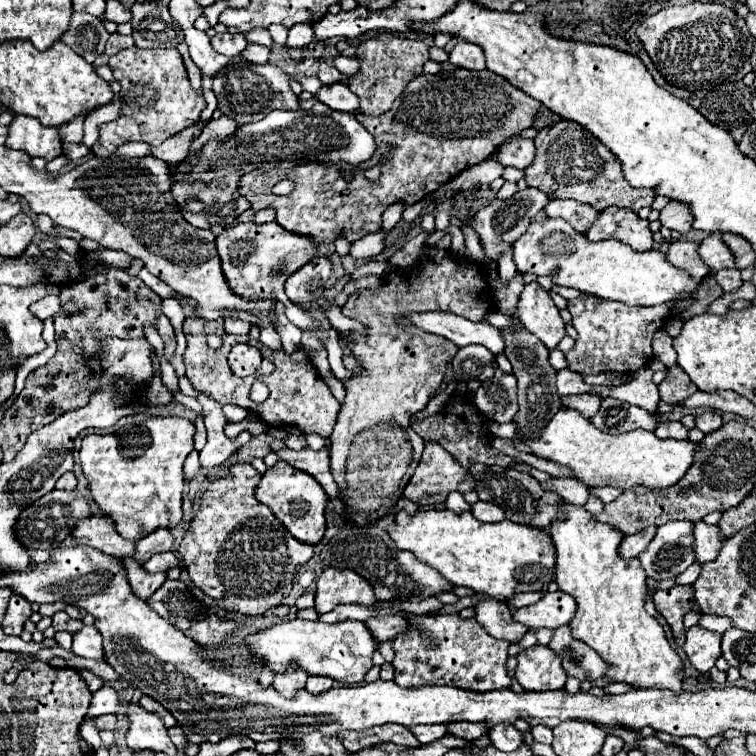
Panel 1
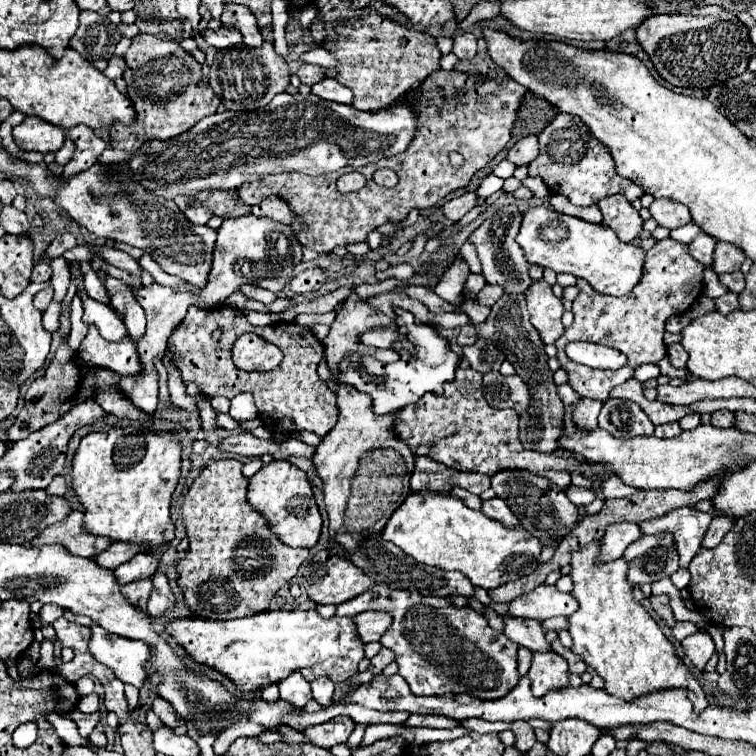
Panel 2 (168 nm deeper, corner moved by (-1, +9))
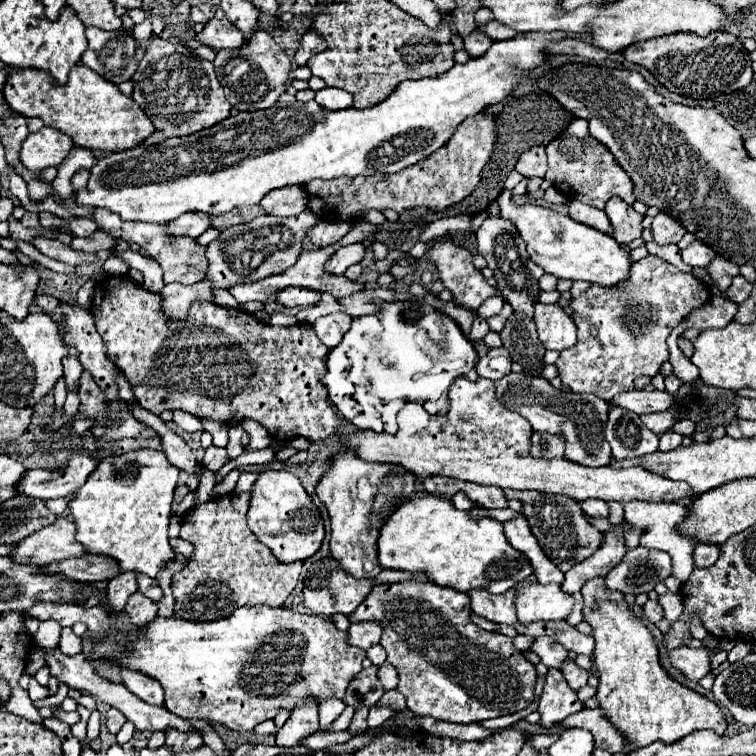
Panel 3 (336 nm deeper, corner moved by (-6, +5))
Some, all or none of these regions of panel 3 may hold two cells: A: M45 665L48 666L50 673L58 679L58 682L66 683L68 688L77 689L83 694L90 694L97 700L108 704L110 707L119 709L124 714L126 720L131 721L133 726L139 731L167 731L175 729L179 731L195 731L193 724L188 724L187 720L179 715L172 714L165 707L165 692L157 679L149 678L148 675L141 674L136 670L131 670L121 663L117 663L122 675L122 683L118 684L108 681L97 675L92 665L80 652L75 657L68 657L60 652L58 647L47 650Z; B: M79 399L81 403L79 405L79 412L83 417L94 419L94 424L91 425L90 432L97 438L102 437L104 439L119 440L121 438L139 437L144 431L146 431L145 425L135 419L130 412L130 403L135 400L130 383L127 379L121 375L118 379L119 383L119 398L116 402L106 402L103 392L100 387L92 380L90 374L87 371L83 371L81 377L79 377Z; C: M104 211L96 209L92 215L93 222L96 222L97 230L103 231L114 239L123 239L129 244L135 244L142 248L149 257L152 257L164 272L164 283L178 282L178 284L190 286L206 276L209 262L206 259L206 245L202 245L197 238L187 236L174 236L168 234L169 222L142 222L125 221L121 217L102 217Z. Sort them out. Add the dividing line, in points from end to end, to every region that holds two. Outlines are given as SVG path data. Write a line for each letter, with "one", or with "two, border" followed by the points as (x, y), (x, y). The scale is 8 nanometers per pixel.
A: two, border (123, 683), (131, 692), (146, 702), (164, 706)
B: one
C: one

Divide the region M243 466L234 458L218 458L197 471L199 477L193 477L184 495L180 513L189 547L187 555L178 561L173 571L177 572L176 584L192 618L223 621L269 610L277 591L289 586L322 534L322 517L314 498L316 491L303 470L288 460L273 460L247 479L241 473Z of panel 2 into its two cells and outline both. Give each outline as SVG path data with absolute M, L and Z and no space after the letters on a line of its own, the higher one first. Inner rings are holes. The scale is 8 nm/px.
M218 458L216 461L213 461L211 465L207 465L205 468L201 468L197 471L196 474L199 474L199 477L197 477L197 479L193 477L189 491L184 495L180 513L181 521L183 521L183 525L187 530L186 535L187 538L189 538L189 547L187 555L178 561L177 565L173 567L173 571L177 572L176 584L179 585L179 589L181 589L181 593L183 593L182 597L184 597L185 605L187 605L189 611L191 611L191 615L193 615L192 618L200 617L203 619L223 621L249 617L250 615L256 615L257 613L269 610L272 599L275 598L277 591L283 586L286 586L286 588L289 586L291 579L295 577L302 564L309 559L312 553L312 551L307 548L289 547L284 543L280 543L279 538L276 538L273 532L271 532L267 520L264 520L263 515L256 513L256 511L251 508L251 504L246 503L247 486L249 481L241 473L243 466L244 465L241 461L235 460L234 458Z
M273 460L248 479L246 503L263 515L271 532L289 547L315 549L321 536L322 517L314 498L315 489L303 470L288 460Z

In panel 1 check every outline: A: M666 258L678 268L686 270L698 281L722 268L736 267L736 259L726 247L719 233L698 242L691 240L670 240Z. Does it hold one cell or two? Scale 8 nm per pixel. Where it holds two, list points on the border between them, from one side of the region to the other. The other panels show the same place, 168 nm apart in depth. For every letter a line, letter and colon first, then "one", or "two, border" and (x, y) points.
A: two, border (699, 243), (697, 252), (703, 262), (713, 272)

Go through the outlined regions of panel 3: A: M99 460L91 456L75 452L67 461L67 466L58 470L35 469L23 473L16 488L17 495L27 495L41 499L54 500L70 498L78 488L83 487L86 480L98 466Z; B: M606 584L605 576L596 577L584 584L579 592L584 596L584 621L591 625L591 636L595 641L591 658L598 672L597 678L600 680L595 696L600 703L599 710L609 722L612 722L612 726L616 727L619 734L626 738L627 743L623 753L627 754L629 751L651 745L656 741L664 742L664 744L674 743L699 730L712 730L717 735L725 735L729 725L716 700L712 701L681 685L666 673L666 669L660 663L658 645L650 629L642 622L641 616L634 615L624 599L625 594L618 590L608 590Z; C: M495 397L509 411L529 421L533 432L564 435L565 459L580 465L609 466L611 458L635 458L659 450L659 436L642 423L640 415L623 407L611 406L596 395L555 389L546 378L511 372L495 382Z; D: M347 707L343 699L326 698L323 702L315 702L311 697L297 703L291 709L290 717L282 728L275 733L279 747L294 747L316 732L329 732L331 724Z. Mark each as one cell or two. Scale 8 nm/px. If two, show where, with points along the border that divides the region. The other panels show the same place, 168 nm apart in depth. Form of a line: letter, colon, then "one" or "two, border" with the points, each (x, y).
A: one
B: one
C: two, border (611, 406), (608, 411), (604, 433), (612, 457)
D: two, border (318, 703), (318, 728), (320, 730)

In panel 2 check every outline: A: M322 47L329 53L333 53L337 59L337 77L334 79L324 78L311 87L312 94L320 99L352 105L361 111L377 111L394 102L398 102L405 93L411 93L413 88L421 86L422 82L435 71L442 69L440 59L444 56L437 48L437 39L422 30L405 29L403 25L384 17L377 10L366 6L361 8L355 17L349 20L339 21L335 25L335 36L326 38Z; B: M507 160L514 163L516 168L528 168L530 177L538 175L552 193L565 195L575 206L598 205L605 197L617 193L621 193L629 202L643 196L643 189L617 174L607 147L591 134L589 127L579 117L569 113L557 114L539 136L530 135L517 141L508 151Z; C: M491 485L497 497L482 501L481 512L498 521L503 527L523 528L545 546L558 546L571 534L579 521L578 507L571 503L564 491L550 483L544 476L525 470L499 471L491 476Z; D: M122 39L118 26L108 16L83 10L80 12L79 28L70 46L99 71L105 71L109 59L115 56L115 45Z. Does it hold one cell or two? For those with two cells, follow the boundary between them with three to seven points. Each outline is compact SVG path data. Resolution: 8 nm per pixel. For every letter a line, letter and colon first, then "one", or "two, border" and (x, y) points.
A: two, border (334, 79), (336, 78), (350, 90), (352, 103)
B: two, border (538, 136), (538, 154), (528, 167)
C: two, border (497, 497), (509, 507), (519, 526)
D: one

